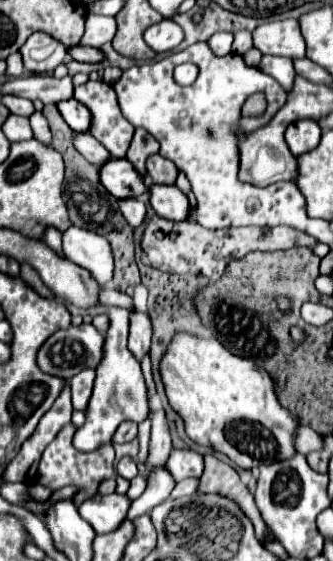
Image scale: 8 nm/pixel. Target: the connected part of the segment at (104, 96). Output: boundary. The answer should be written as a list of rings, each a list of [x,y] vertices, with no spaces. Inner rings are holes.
[[[89,79],[87,83],[75,87],[75,99],[81,101],[91,111],[93,117],[91,135],[99,143],[103,143],[113,157],[125,159],[135,129],[121,115],[113,87],[105,81]]]

